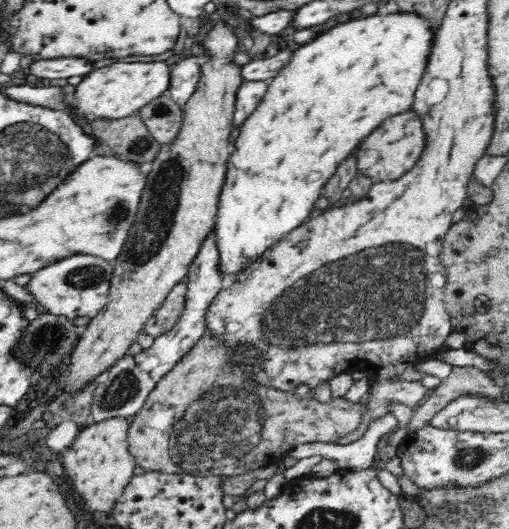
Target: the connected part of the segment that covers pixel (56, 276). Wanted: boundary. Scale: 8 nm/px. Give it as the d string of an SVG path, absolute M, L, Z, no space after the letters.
M73 254L33 272L31 280L25 286L33 294L34 305L41 313L63 316L71 320L84 315L92 318L108 303L113 270L114 262L89 254Z

